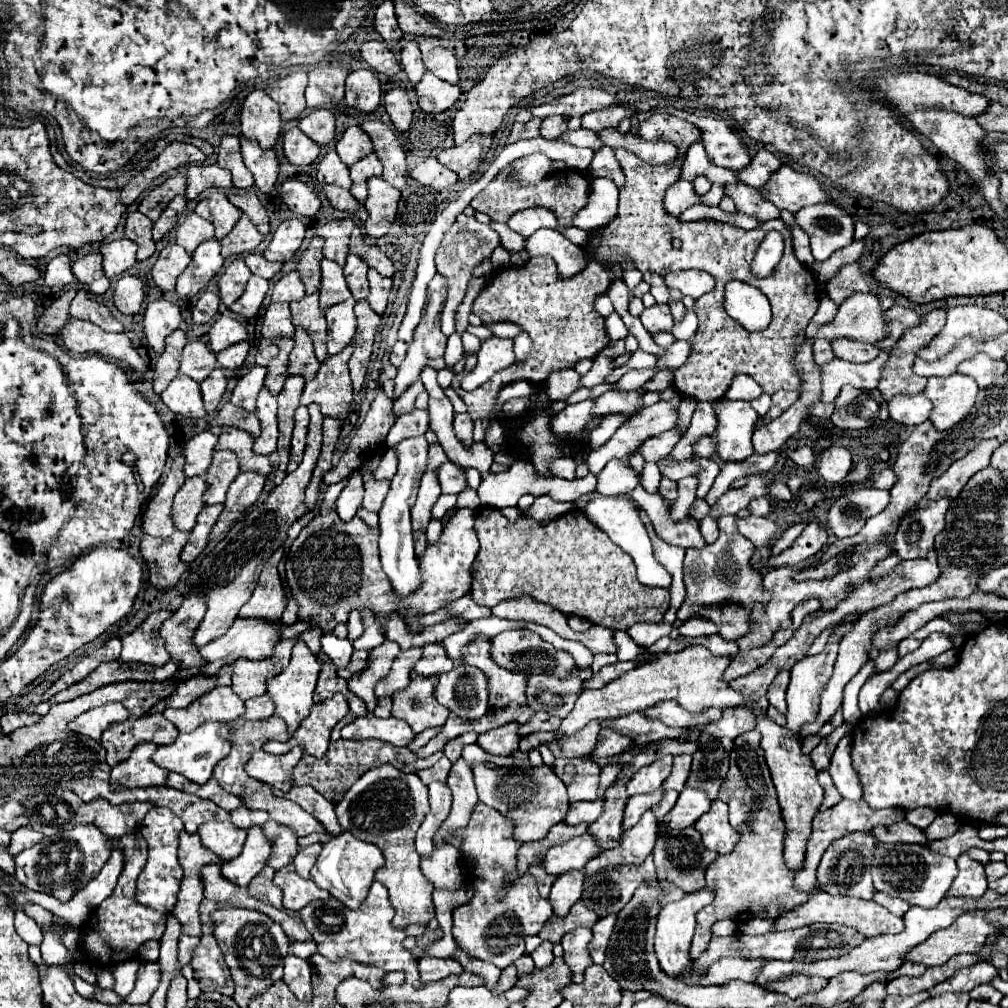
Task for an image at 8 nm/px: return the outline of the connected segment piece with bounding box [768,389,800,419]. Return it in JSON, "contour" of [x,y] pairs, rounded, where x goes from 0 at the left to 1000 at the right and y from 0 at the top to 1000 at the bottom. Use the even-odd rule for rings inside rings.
{"contour":[[[788,386],[788,388],[772,388],[766,392],[766,404],[762,408],[762,414],[768,416],[772,412],[776,412],[782,404],[786,404],[794,394],[794,388]]]}

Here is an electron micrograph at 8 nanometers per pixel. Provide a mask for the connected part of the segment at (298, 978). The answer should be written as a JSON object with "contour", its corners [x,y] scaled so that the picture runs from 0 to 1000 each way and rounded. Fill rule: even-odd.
{"contour":[[[290,945],[282,949],[282,969],[280,973],[286,977],[286,981],[298,991],[310,989],[310,977],[308,977],[308,957],[304,951],[298,951]]]}

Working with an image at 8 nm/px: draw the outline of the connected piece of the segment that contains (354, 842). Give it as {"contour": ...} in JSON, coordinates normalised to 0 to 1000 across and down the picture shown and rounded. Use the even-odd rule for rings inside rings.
{"contour":[[[339,824],[337,828],[333,828],[325,836],[321,836],[315,854],[313,854],[312,862],[308,864],[308,870],[317,882],[327,884],[329,890],[333,890],[337,896],[341,896],[347,902],[355,902],[357,896],[365,888],[365,880],[371,874],[373,862],[377,862],[379,858],[381,858],[381,848],[373,838],[357,834],[349,826]]]}

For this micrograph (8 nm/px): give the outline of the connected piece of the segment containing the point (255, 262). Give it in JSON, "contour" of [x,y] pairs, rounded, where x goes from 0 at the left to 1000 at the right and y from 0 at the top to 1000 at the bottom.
{"contour":[[[248,251],[242,255],[246,267],[262,277],[270,277],[278,267],[280,267],[280,261],[270,261],[266,257],[262,257],[260,253],[254,253],[254,251]]]}

